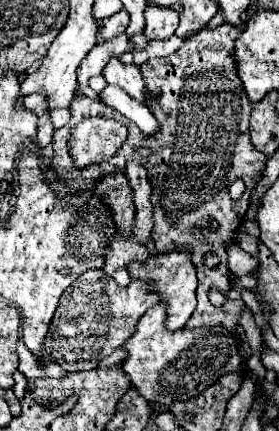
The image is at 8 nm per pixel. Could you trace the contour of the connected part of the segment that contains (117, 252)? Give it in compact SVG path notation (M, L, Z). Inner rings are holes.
M115 234L113 242L109 244L109 254L105 256L105 264L103 264L103 272L107 276L111 276L113 280L117 280L121 284L121 288L125 288L131 282L131 276L127 272L127 264L129 262L143 262L149 256L149 248L141 246L137 242L137 238L129 236L129 238L121 238L119 234Z

